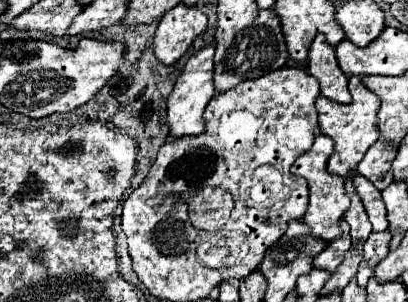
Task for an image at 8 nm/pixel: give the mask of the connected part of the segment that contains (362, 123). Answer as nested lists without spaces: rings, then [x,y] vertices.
[[[354,76],[348,78],[348,88],[352,94],[350,104],[338,104],[324,96],[320,96],[316,100],[320,132],[334,140],[334,154],[328,158],[328,172],[344,176],[344,178],[358,166],[362,154],[366,154],[366,150],[380,138],[378,124],[376,124],[376,112],[380,106],[378,96],[374,92],[366,90],[366,86],[362,86],[360,78],[354,78]]]

